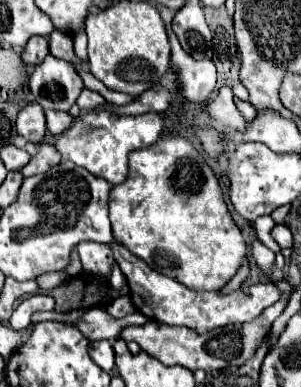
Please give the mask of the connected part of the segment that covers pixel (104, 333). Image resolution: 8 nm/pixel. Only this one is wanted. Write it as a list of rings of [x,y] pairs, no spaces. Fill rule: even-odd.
[[[92,307],[84,311],[84,317],[80,321],[74,321],[72,325],[80,329],[80,333],[86,335],[90,341],[100,341],[100,339],[116,341],[120,337],[120,331],[130,325],[130,317],[114,319],[112,315],[108,315],[106,309]]]

